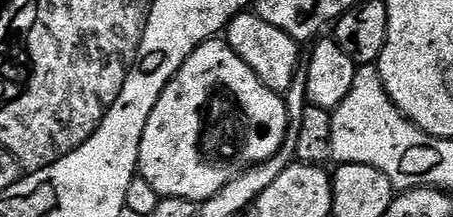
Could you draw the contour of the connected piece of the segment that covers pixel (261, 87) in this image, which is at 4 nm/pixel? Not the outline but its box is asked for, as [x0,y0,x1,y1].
[138,37,289,201]

